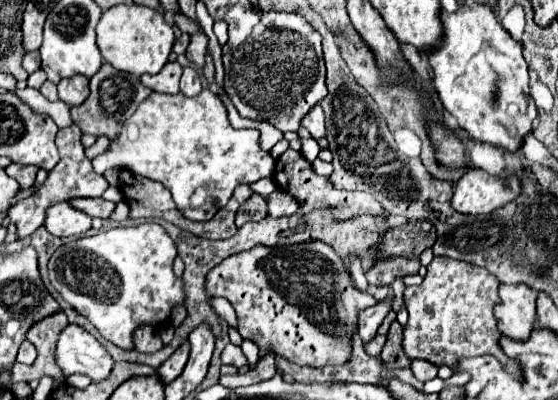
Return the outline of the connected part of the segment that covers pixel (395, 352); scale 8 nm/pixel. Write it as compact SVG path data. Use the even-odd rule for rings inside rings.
M394 321L388 329L384 349L380 353L380 359L388 369L398 369L398 367L410 367L410 359L402 351L402 325Z

